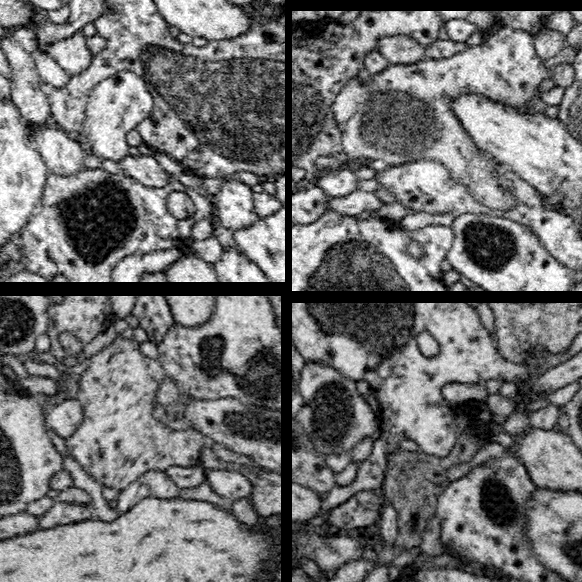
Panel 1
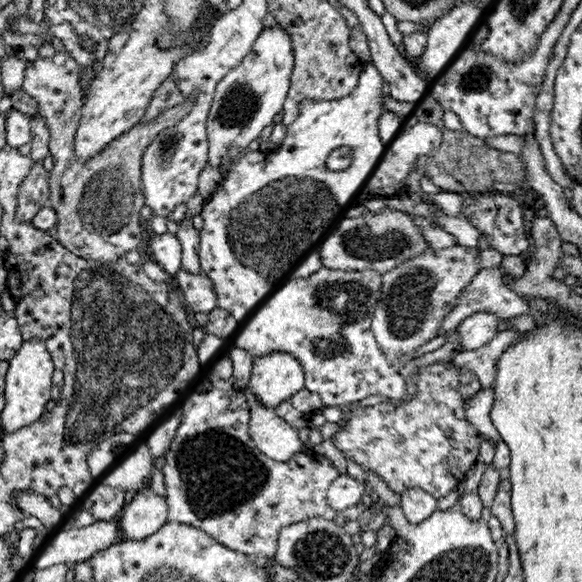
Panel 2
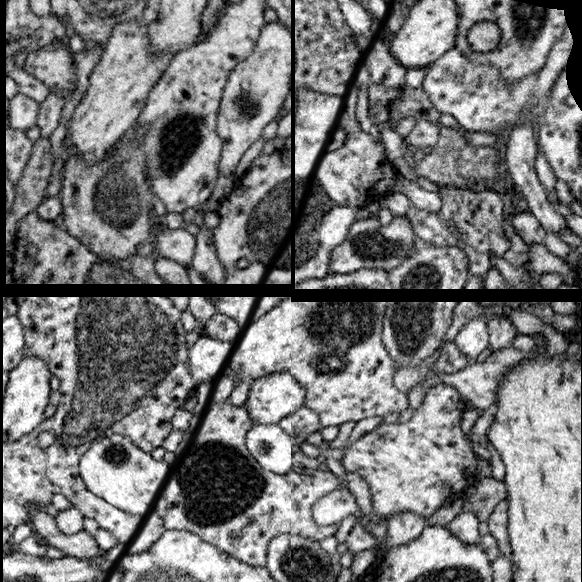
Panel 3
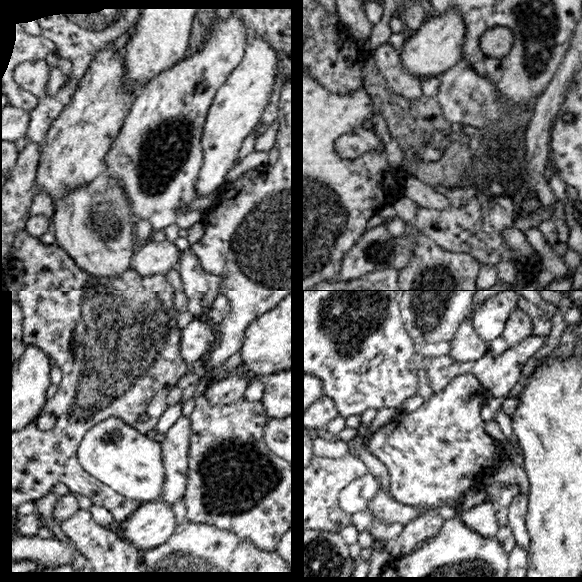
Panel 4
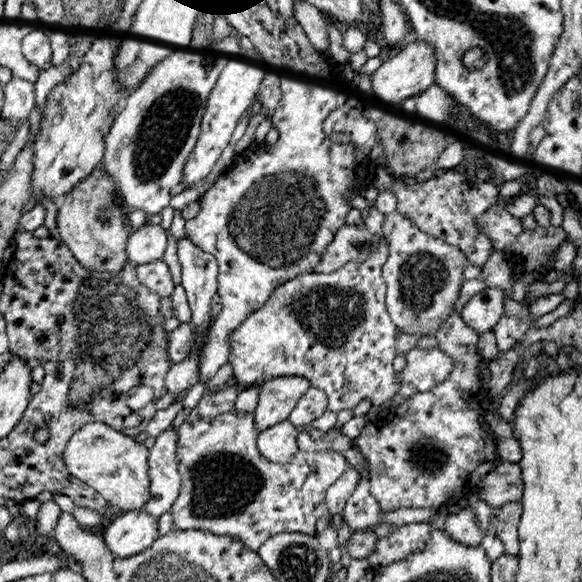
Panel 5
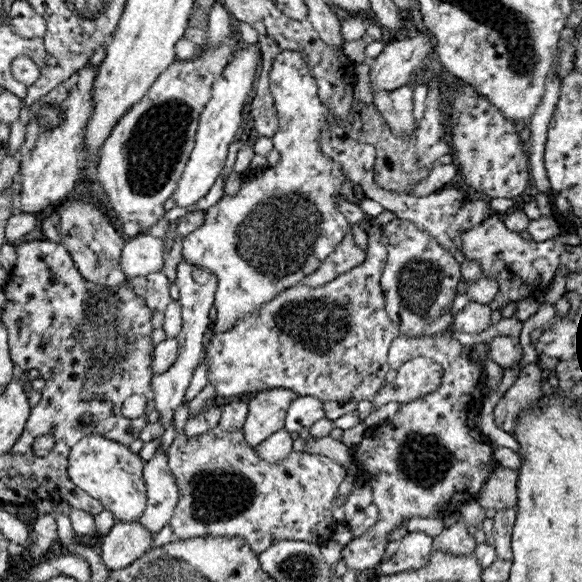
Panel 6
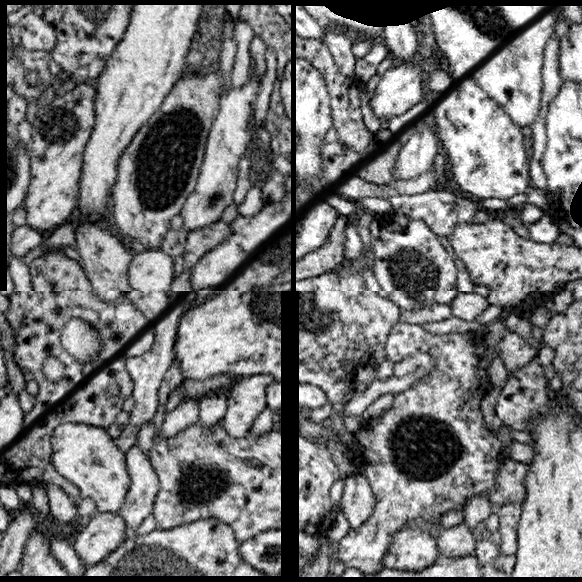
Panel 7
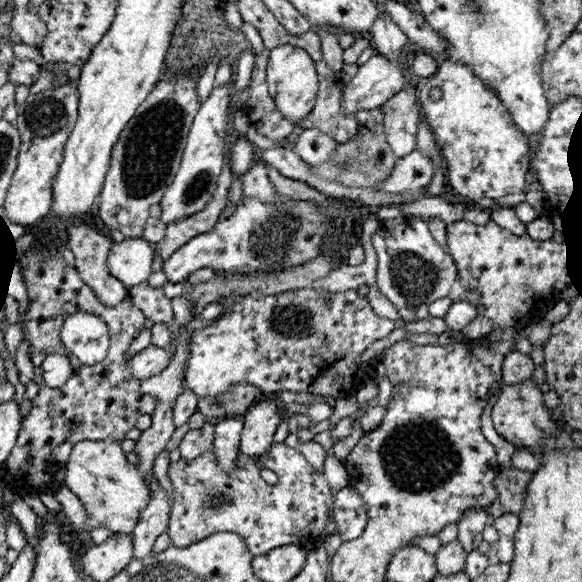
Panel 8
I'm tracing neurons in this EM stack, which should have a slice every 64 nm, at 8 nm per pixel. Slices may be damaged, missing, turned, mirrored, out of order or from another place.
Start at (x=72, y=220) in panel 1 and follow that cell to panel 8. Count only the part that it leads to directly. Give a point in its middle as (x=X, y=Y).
(x=206, y=501)

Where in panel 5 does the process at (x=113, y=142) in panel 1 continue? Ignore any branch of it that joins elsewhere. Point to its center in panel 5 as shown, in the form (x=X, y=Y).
(x=117, y=467)

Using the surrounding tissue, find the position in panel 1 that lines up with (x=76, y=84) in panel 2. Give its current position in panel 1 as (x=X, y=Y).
(x=508, y=82)

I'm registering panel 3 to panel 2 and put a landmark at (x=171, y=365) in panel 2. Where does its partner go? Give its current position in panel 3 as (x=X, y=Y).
(x=167, y=365)

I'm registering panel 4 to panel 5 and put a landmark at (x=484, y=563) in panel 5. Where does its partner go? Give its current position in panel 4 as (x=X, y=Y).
(x=494, y=561)

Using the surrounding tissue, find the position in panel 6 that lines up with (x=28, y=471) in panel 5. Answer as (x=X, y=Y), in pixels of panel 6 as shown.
(x=30, y=479)

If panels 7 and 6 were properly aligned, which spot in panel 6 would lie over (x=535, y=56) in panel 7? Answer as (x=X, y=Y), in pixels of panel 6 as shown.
(x=539, y=61)

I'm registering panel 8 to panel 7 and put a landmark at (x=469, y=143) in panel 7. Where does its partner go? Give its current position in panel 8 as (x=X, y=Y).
(x=471, y=146)

